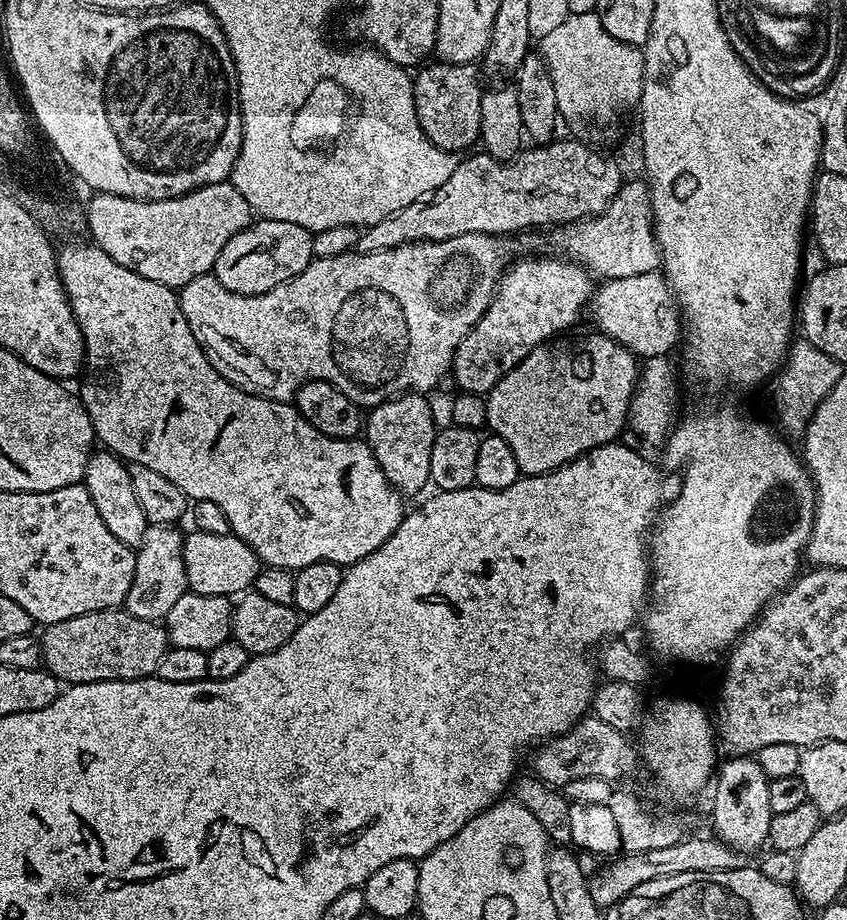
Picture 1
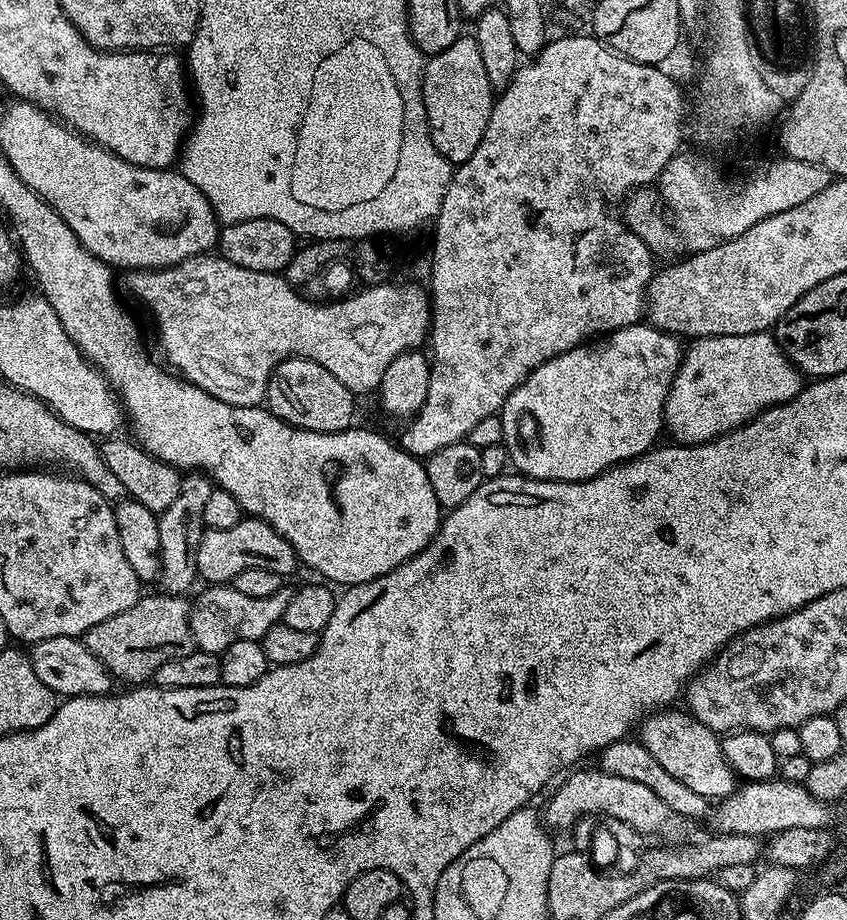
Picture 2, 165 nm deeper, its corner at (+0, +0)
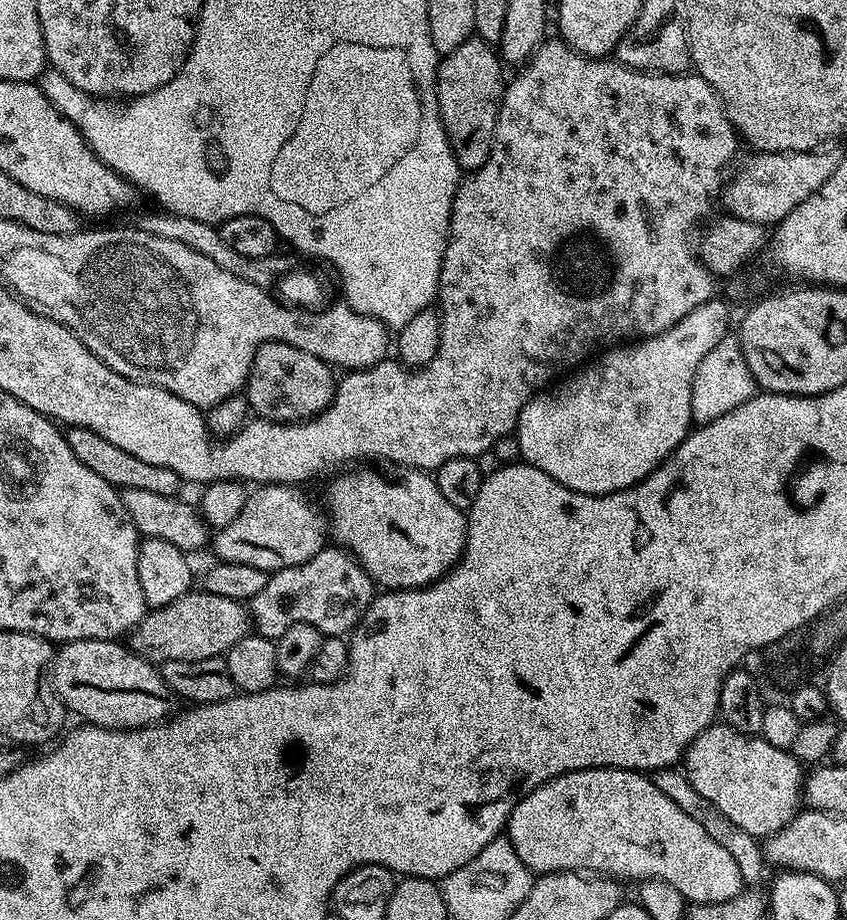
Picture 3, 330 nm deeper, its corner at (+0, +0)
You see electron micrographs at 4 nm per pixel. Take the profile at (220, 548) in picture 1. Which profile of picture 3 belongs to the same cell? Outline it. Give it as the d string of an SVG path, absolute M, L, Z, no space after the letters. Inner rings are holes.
M262 484L253 487L246 498L246 506L242 506L242 514L230 522L230 526L219 529L211 537L210 549L217 561L242 562L242 566L258 566L258 570L266 573L280 572L290 566L302 566L302 562L310 562L314 554L318 554L330 540L330 529L325 513L308 496L300 493L301 489L286 484Z

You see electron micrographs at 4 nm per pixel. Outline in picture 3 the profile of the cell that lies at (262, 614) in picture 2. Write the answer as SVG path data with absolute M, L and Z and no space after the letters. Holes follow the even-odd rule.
M326 546L302 566L271 573L266 586L250 602L250 620L259 635L269 638L280 637L295 623L308 623L323 637L347 637L363 618L373 595L374 581L360 561L343 547Z

